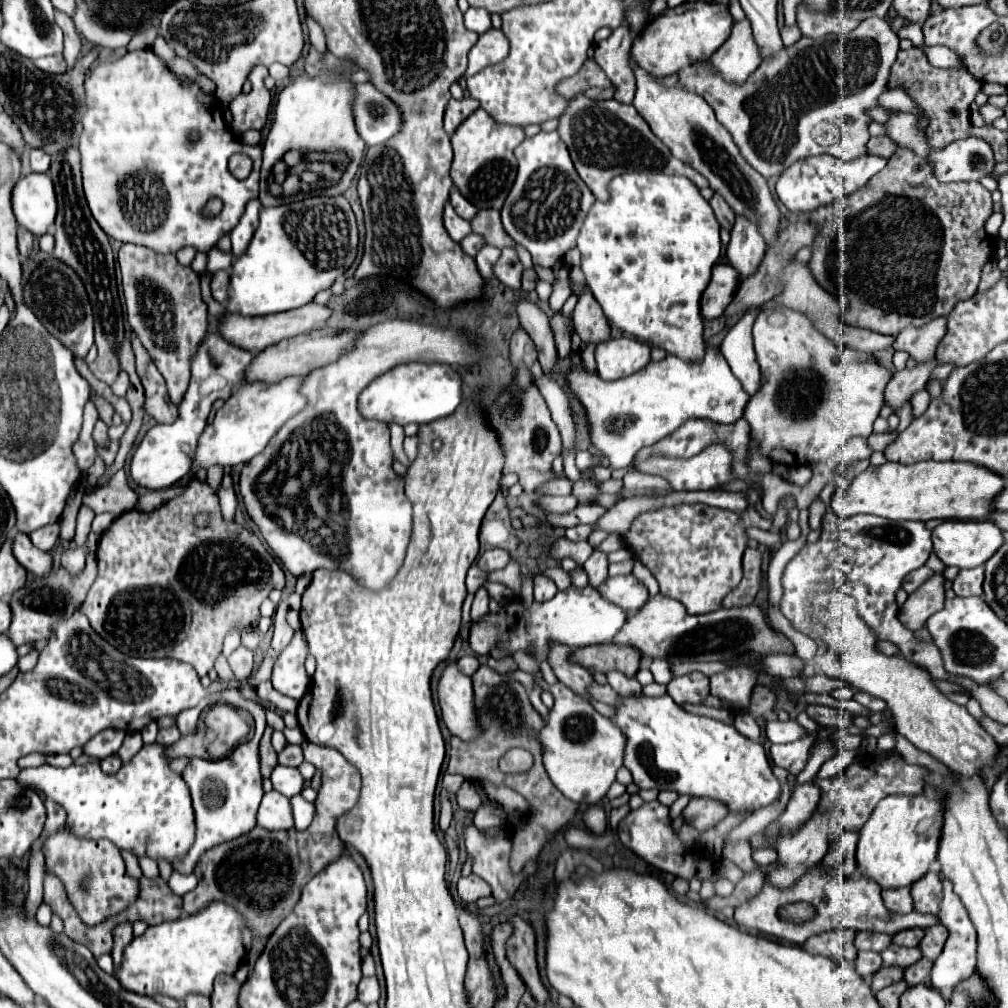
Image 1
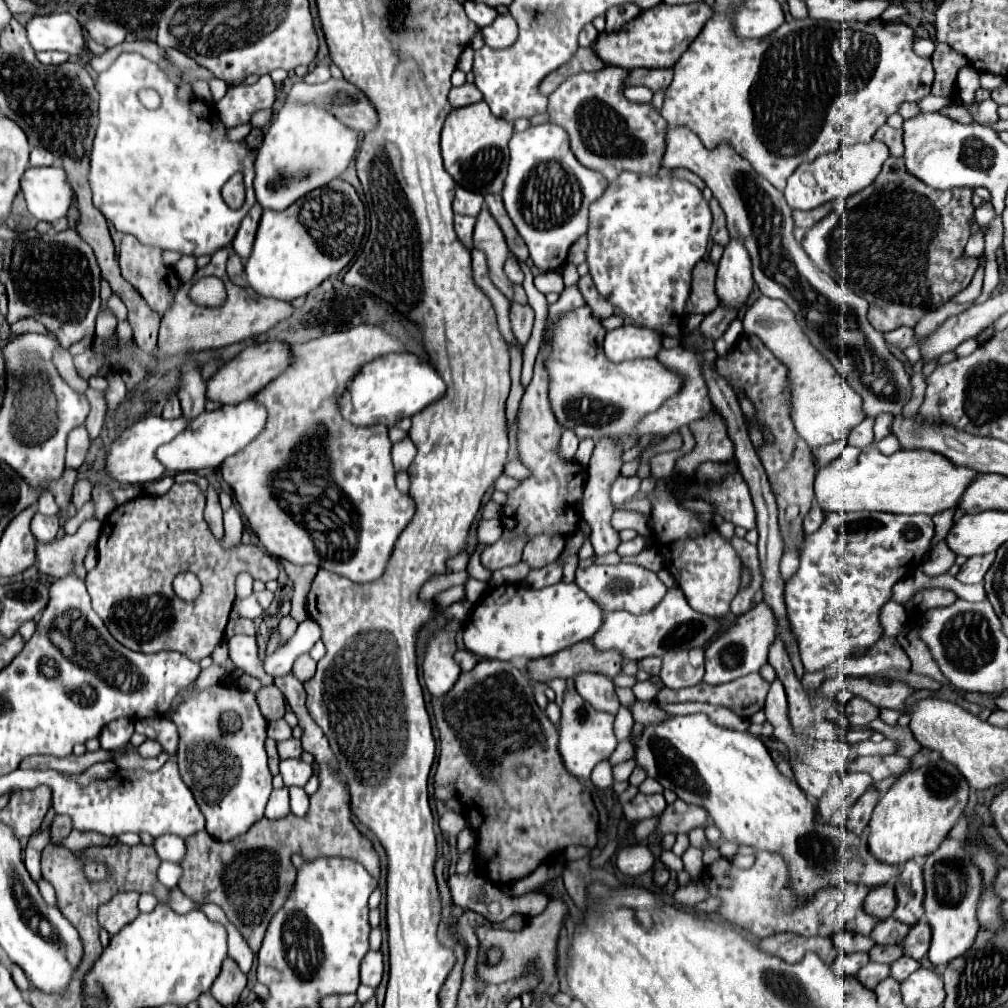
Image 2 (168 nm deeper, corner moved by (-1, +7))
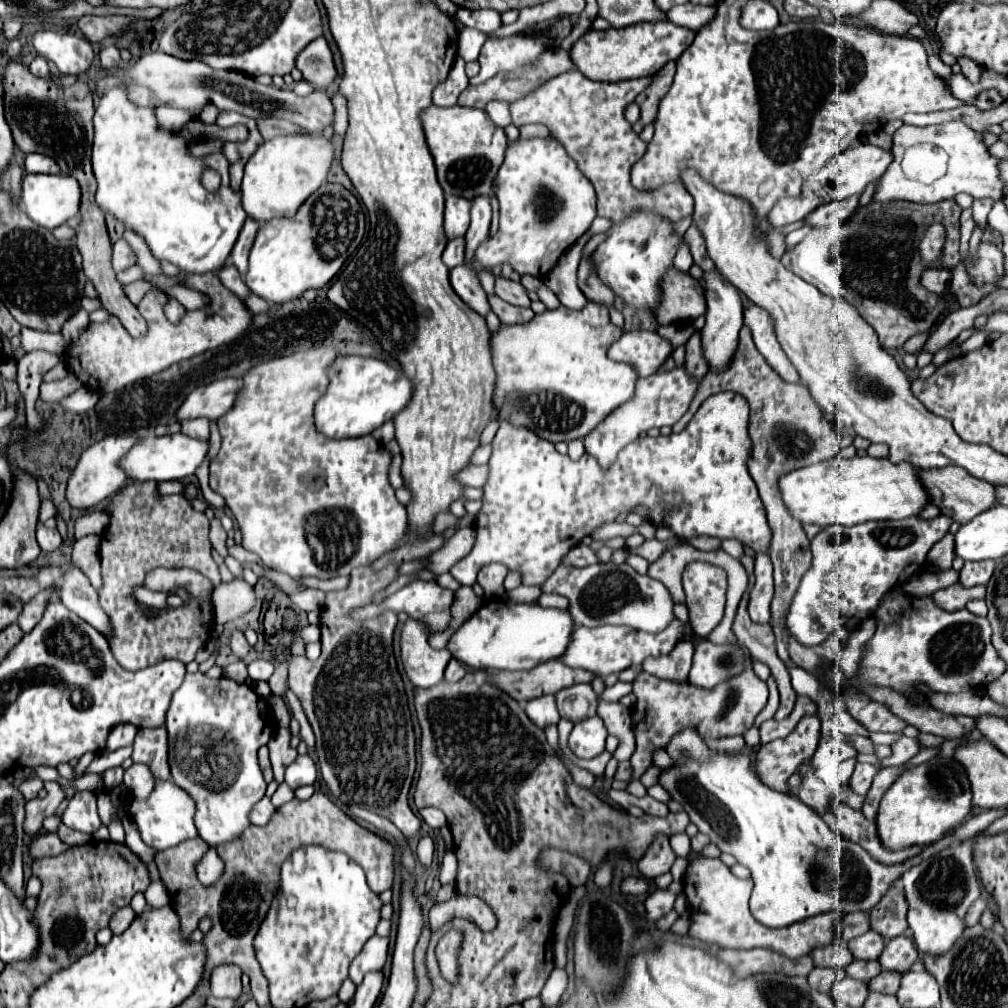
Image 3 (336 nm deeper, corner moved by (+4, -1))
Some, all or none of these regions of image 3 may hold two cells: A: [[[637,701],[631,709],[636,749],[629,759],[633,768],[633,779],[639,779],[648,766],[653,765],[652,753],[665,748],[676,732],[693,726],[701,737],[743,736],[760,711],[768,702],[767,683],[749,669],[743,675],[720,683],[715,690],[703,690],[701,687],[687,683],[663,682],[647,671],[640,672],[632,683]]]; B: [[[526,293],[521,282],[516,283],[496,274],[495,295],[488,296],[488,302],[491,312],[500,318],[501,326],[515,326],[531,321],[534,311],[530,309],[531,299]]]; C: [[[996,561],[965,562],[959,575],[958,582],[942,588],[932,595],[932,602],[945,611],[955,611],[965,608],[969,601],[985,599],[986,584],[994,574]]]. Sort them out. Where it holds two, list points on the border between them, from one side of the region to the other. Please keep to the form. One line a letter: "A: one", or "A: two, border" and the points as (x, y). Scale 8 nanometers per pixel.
A: one
B: two, border (495, 295), (512, 304), (529, 307)
C: two, border (957, 582), (963, 587), (984, 586)

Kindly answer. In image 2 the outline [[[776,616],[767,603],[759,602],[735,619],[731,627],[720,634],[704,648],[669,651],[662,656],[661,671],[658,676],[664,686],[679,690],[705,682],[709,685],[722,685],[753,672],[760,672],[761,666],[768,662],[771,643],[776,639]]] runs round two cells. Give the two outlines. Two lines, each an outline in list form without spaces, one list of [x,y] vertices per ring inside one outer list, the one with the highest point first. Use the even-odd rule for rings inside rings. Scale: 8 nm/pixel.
[[[761,601],[745,615],[735,619],[727,630],[721,630],[720,634],[704,647],[703,682],[722,685],[750,673],[760,672],[761,666],[768,662],[771,643],[774,643],[776,637],[776,616],[767,603]]]
[[[704,648],[669,651],[662,656],[662,661],[658,676],[669,689],[679,690],[703,682]]]

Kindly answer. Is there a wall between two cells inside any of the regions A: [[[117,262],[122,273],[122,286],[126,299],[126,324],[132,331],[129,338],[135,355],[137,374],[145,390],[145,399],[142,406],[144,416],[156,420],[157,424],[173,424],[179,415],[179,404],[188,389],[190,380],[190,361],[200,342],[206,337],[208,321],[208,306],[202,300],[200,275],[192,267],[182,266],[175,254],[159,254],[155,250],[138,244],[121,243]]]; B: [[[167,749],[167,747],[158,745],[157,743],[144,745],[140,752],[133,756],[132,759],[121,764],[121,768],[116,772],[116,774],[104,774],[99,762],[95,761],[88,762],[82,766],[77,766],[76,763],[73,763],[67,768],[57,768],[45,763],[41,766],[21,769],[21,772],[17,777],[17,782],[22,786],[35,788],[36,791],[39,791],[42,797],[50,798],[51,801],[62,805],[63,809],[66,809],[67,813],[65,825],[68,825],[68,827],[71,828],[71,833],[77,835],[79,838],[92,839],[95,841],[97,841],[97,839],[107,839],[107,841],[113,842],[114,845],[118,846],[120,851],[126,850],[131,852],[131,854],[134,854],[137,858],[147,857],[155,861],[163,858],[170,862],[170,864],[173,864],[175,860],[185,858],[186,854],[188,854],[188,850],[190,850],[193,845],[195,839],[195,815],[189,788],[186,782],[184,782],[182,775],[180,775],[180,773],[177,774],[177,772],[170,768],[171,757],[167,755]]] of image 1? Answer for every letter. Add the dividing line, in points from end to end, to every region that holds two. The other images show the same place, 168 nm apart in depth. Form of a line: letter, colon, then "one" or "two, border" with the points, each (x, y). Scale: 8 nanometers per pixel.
A: two, border (131, 334), (138, 339), (156, 366), (165, 382), (169, 399), (178, 405)
B: one

